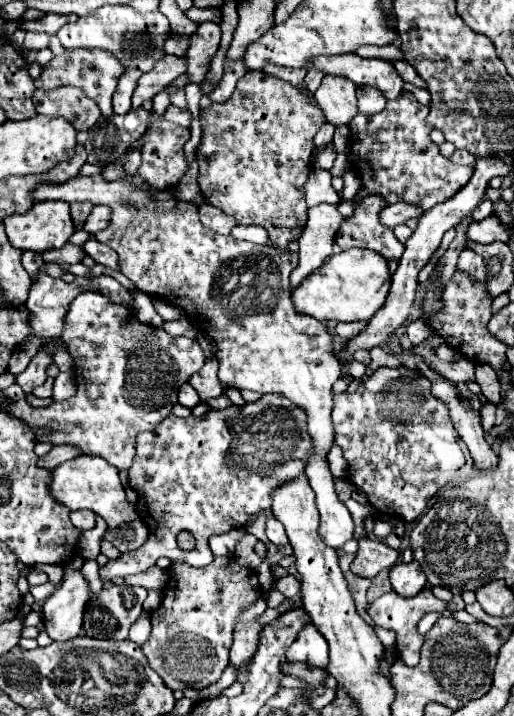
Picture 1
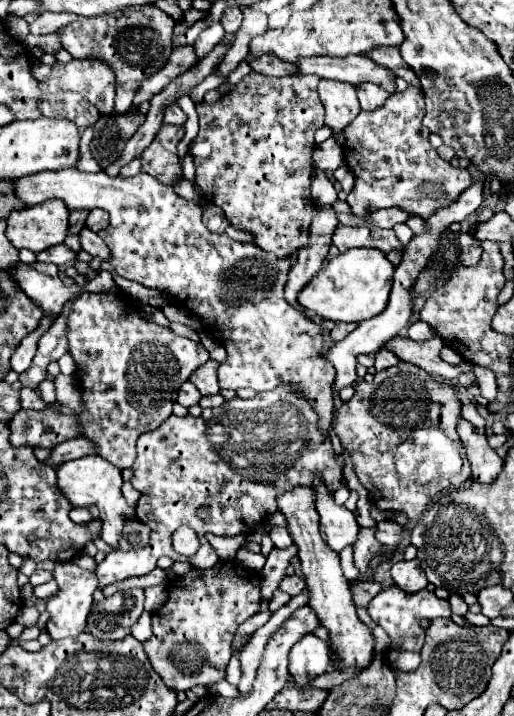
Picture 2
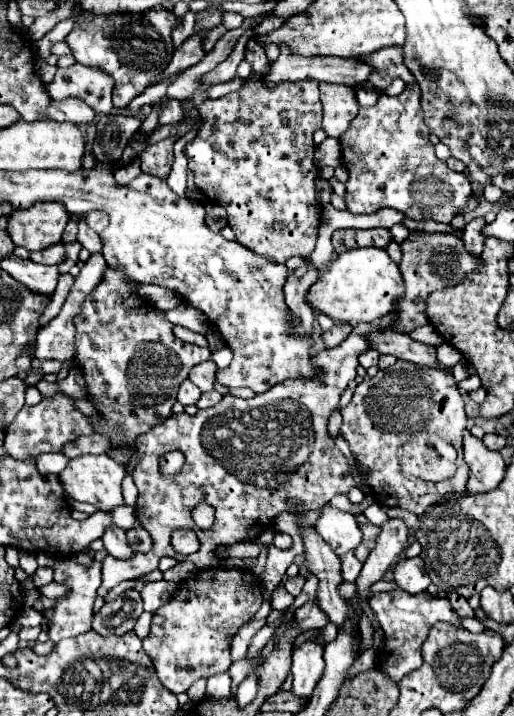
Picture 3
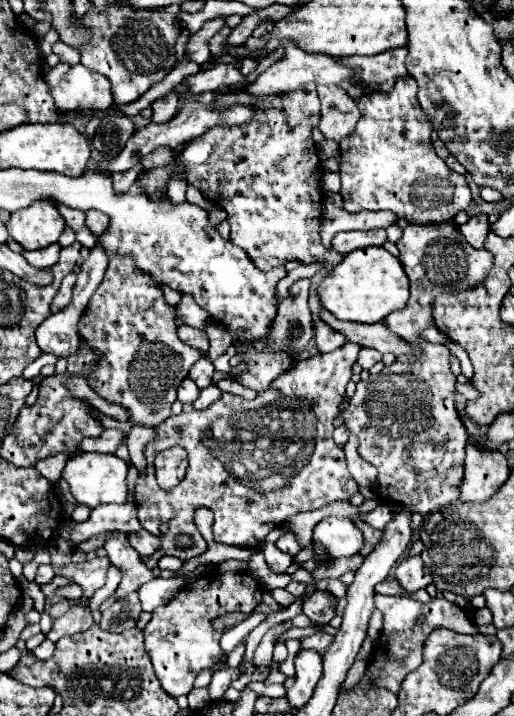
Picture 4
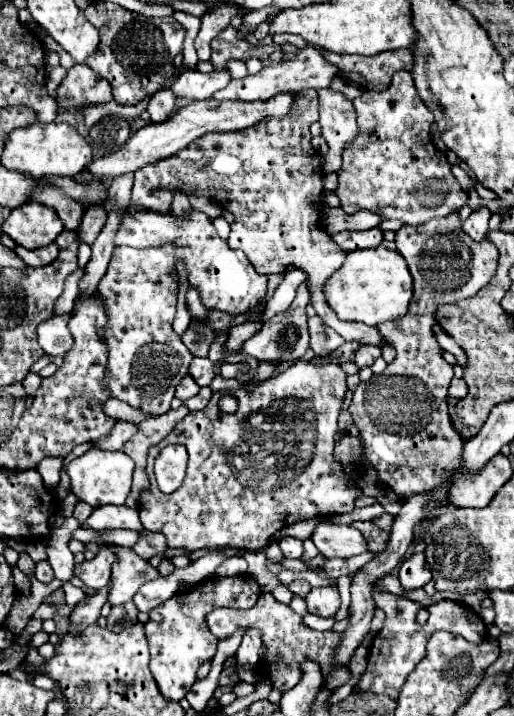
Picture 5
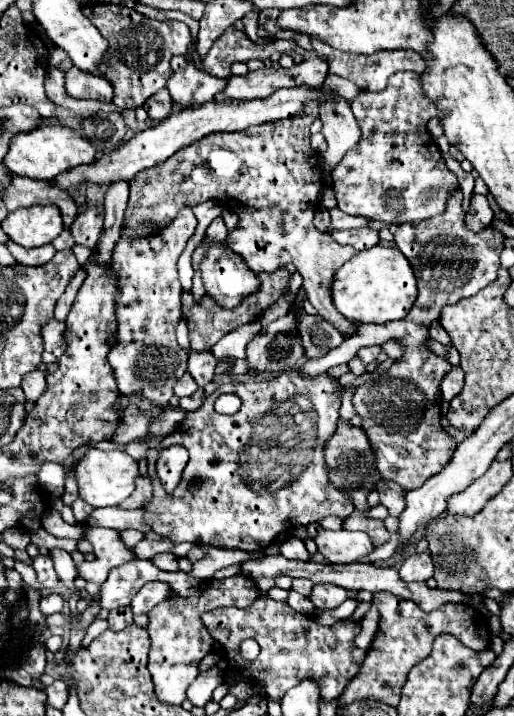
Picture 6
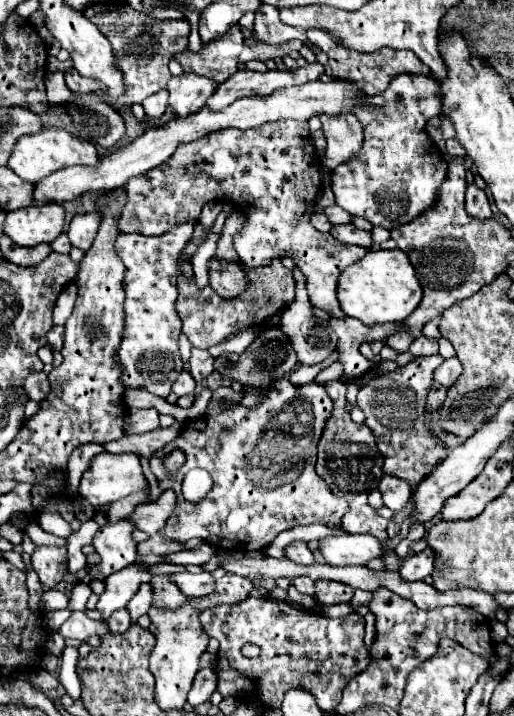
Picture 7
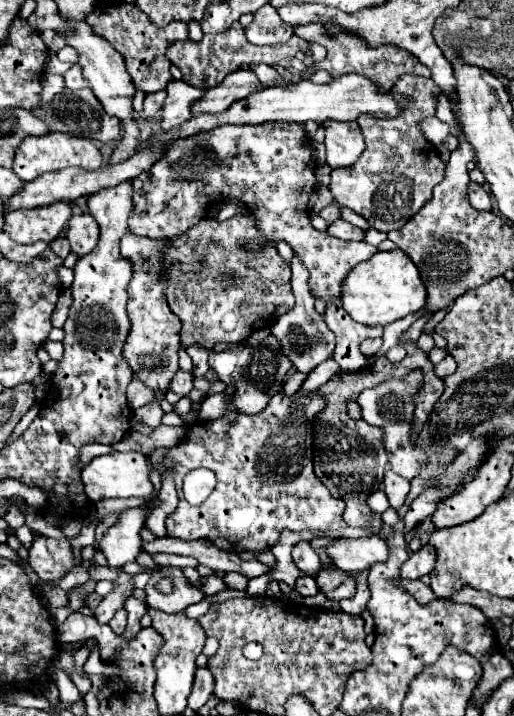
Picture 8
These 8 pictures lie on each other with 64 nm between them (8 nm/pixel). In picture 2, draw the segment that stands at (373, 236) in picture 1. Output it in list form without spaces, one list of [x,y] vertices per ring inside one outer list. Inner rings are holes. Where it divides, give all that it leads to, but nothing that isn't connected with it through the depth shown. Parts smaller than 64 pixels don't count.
[[[362,224],[362,226],[338,226],[334,236],[332,236],[334,246],[338,246],[340,252],[346,252],[354,246],[366,246],[366,248],[376,248],[384,254],[392,250],[402,250],[404,244],[396,238],[394,230],[384,230],[372,224]]]

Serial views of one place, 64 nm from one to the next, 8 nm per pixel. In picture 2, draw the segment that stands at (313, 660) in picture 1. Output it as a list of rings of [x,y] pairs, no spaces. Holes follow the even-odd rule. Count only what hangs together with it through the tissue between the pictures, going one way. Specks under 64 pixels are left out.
[[[312,632],[304,634],[290,650],[290,674],[294,676],[294,682],[298,688],[308,688],[312,680],[328,670],[330,664],[330,652],[328,642],[316,638]]]

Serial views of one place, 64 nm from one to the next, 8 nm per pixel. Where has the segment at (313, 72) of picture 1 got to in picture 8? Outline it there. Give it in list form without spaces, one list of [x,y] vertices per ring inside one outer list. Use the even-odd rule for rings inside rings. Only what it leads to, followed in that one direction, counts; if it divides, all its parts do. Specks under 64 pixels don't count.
[[[266,122],[258,124],[256,128],[236,128],[236,126],[220,126],[216,132],[204,132],[204,136],[190,136],[188,140],[176,140],[172,148],[168,148],[168,156],[164,160],[158,160],[144,176],[136,176],[132,180],[132,202],[134,202],[134,214],[128,218],[128,230],[138,236],[176,236],[176,232],[186,232],[194,224],[198,224],[210,204],[216,202],[216,198],[230,196],[238,198],[252,214],[258,226],[258,238],[246,240],[244,248],[260,252],[266,244],[278,244],[284,240],[294,254],[304,262],[304,266],[310,272],[310,292],[316,298],[322,298],[324,302],[332,302],[340,296],[340,284],[344,276],[360,262],[368,260],[376,248],[368,242],[344,242],[336,240],[326,232],[318,232],[312,228],[308,218],[308,198],[316,190],[316,178],[314,178],[316,162],[312,158],[312,146],[306,136],[304,124],[296,122]]]

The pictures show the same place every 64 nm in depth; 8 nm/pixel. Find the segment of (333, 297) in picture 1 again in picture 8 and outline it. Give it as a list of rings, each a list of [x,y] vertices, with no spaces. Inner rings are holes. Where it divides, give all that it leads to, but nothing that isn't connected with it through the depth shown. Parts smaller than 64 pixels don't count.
[[[396,248],[388,252],[376,252],[370,260],[356,264],[342,282],[340,298],[344,310],[356,322],[366,326],[386,326],[422,310],[426,300],[426,288],[420,280],[420,272],[414,268],[408,254]]]

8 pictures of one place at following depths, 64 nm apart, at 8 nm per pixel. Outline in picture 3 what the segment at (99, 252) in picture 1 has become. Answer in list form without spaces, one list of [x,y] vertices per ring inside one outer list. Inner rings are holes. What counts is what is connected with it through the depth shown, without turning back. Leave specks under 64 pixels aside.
[[[90,232],[90,236],[78,236],[78,240],[82,242],[82,246],[90,252],[90,254],[96,254],[96,252],[102,252],[102,240]]]

